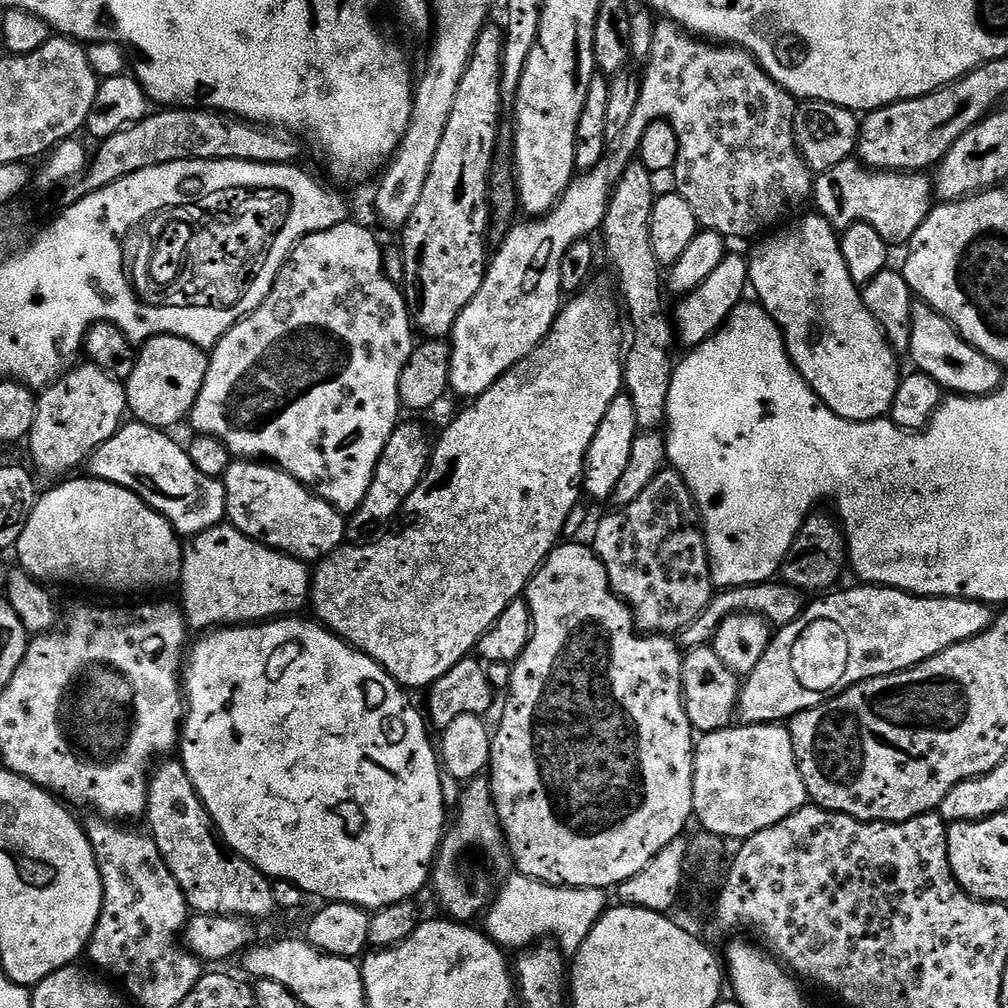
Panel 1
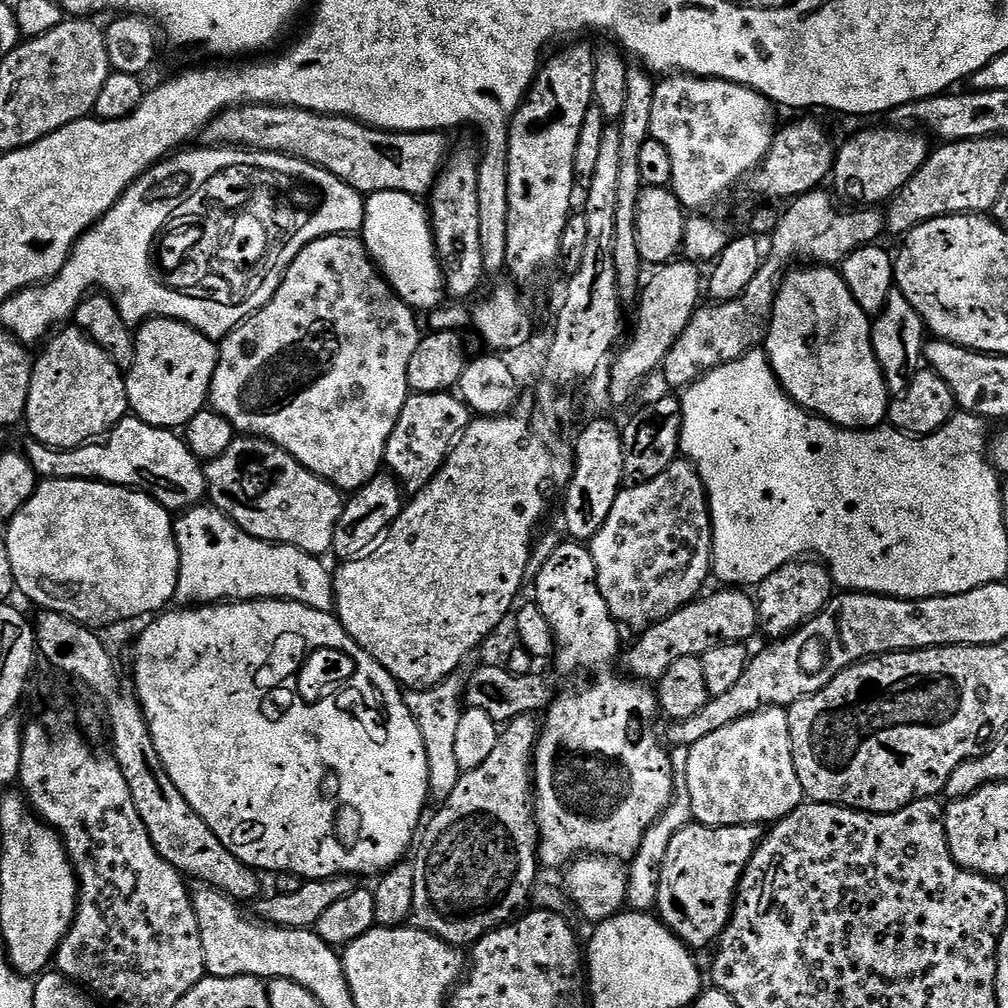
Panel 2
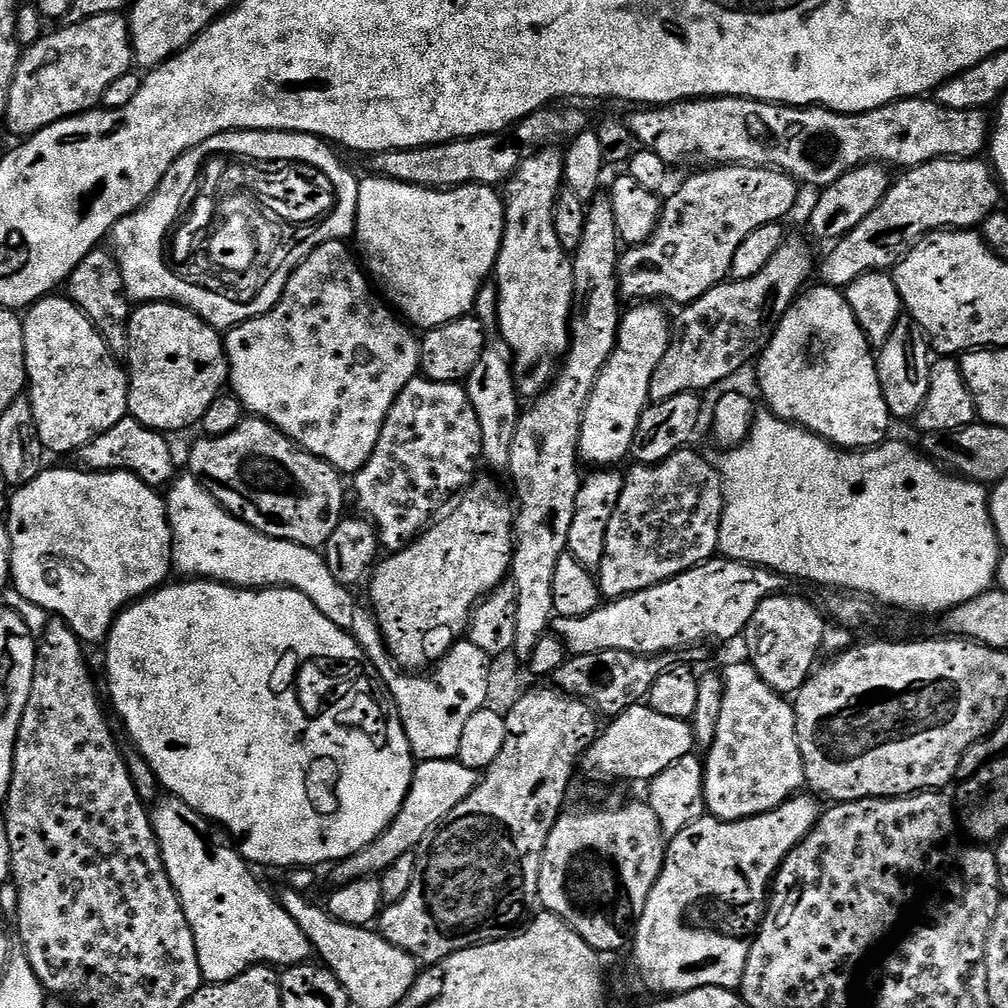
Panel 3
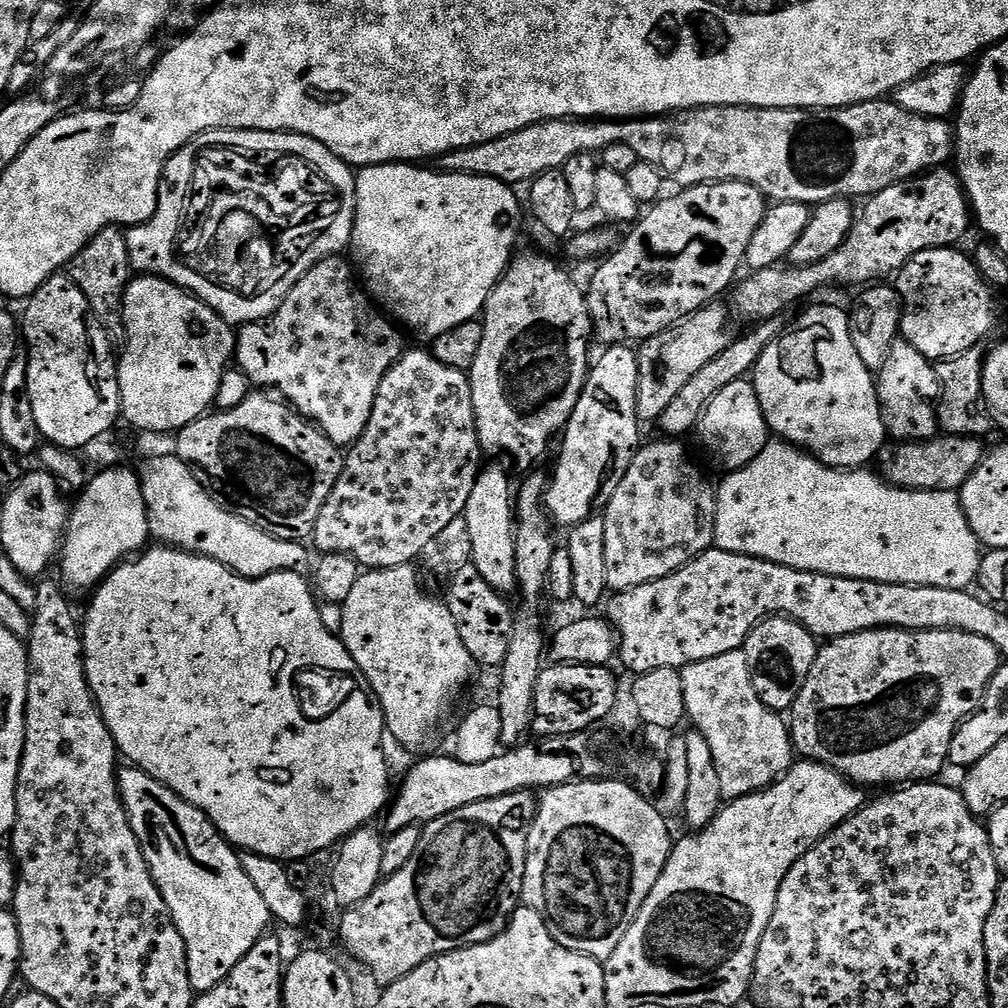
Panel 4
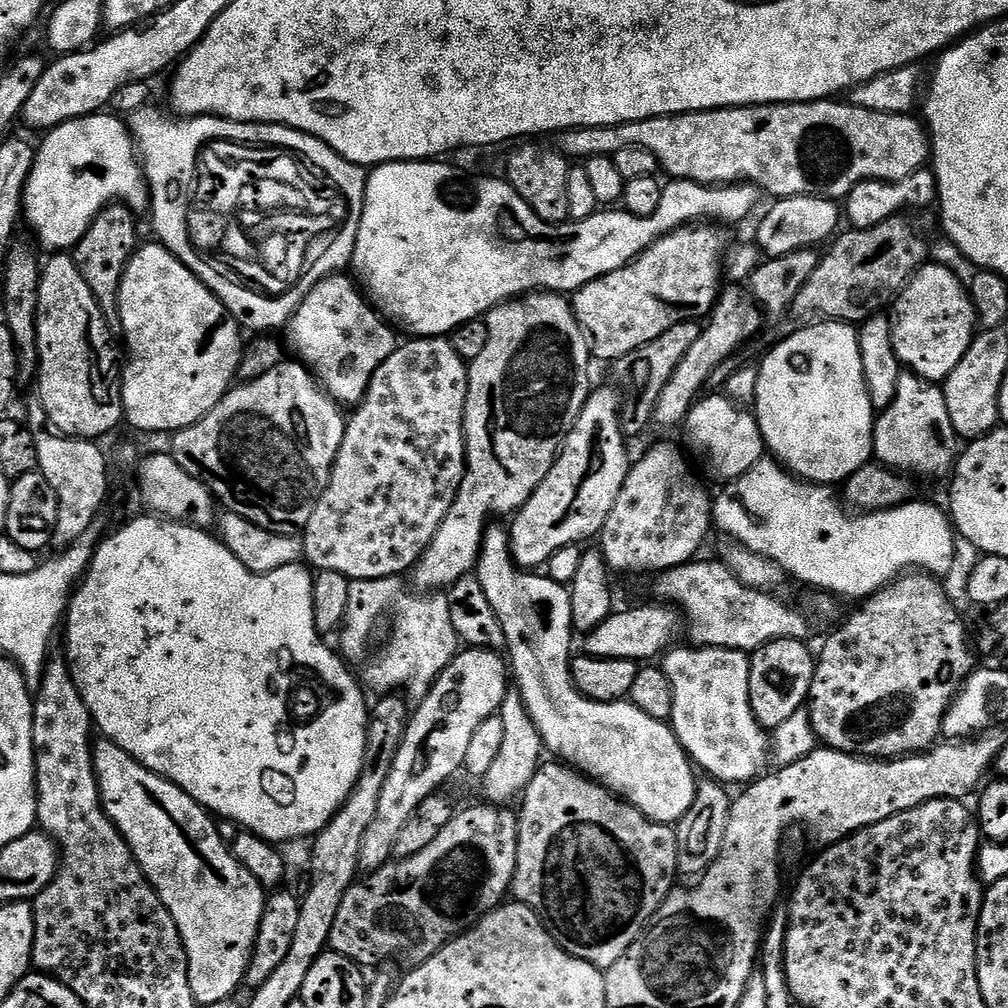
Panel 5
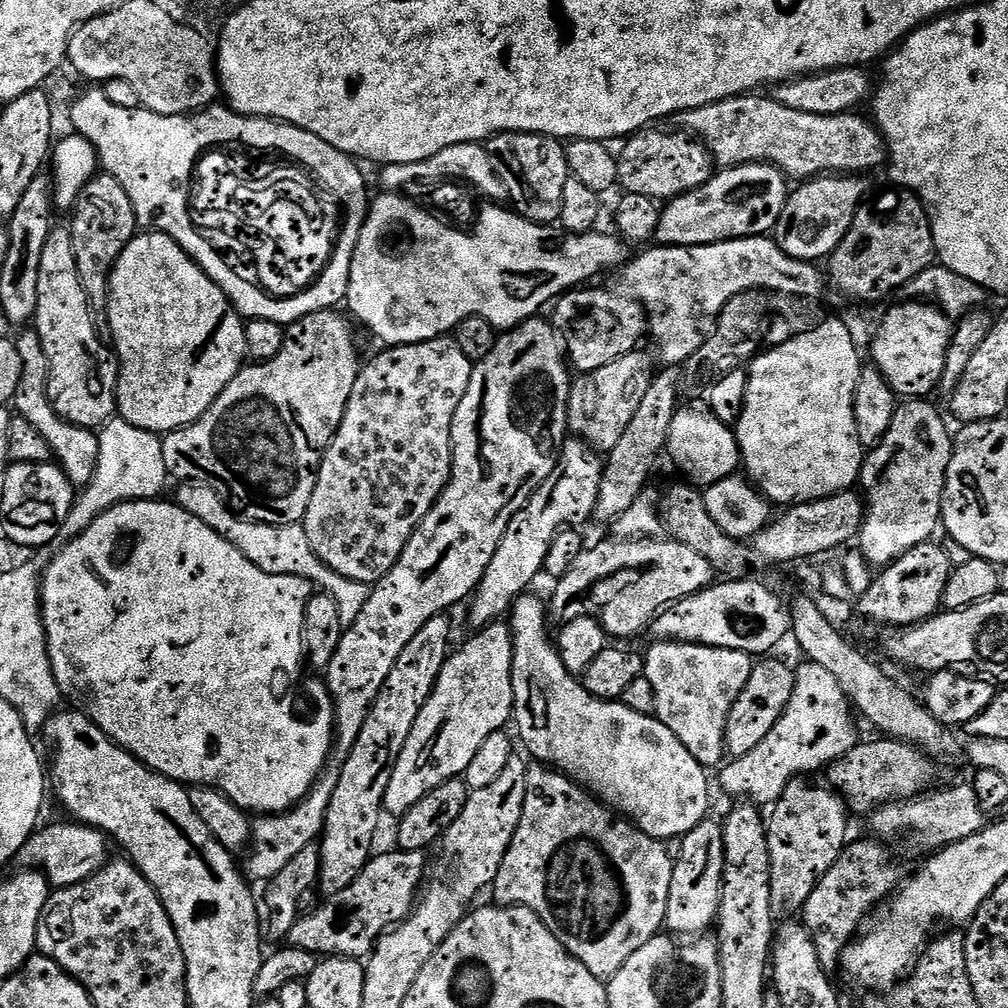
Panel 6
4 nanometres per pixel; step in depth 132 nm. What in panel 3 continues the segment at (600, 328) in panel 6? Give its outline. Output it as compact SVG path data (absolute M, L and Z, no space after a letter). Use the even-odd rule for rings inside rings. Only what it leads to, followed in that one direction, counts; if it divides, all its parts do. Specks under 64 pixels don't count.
M730 164L712 166L709 172L700 172L692 176L669 200L663 201L660 210L660 221L652 237L645 244L629 247L620 257L618 283L621 297L632 299L632 302L665 302L673 300L676 306L692 304L706 290L725 283L729 279L734 262L734 254L738 254L738 246L758 230L758 226L766 226L783 221L783 216L792 212L796 204L797 181L784 172L774 168L755 168L753 164Z

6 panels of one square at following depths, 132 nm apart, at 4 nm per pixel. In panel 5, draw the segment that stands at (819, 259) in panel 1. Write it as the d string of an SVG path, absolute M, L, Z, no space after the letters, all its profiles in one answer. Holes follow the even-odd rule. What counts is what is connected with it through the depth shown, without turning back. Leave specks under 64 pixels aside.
M839 320L812 322L774 345L756 376L754 415L765 449L793 476L810 484L843 485L874 456L874 409L864 382L859 331Z

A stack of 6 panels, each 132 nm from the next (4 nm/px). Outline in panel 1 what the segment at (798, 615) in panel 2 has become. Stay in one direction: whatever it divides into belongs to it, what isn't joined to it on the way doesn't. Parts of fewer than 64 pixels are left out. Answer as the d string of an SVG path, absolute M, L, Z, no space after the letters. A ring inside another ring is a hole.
M813 510L804 517L804 525L794 538L790 550L786 550L786 558L780 563L779 579L791 588L805 594L824 594L835 589L844 572L844 563L849 563L850 553L845 529L828 512Z

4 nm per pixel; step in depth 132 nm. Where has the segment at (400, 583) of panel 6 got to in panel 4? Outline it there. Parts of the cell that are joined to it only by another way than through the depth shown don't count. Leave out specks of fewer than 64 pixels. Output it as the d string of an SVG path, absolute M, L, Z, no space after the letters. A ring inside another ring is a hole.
M517 255L509 264L508 268L501 276L499 282L494 286L494 290L488 295L487 302L484 303L482 313L482 323L484 325L484 352L474 362L470 370L472 391L470 393L474 402L474 414L476 415L476 429L480 439L480 447L485 453L488 452L509 452L520 464L532 464L535 460L540 460L548 452L548 447L552 444L552 439L559 437L564 429L568 427L568 419L574 414L574 410L580 401L580 395L584 389L584 384L588 380L590 371L590 360L588 364L588 339L593 339L594 329L592 327L592 316L588 313L588 297L585 289L580 288L572 281L572 276L560 264L555 264L548 256L520 256Z

